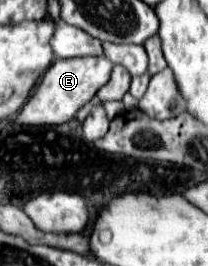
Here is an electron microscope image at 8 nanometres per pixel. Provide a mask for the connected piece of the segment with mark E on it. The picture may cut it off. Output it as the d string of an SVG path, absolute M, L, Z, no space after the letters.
M100 55L100 57L74 57L66 61L54 61L50 69L46 71L40 87L34 91L28 99L28 103L22 107L22 111L16 117L16 123L22 125L60 125L68 123L80 107L84 107L100 87L104 87L112 75L112 63Z

